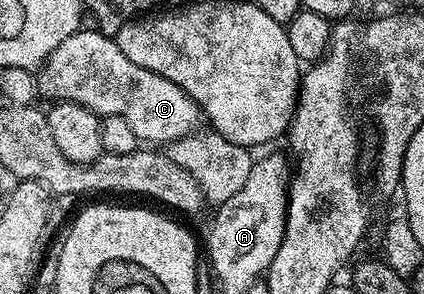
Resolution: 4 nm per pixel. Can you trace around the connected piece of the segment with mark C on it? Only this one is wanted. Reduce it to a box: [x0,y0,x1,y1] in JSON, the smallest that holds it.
[38,28,200,144]

